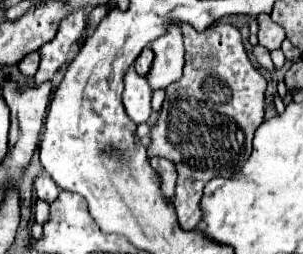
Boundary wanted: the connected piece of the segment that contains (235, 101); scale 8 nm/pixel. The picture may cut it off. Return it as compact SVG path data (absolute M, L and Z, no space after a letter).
M183 25L185 39L185 67L183 77L175 81L175 85L167 87L167 97L155 127L151 129L151 143L147 147L149 155L161 155L171 159L177 165L177 193L173 197L173 205L179 215L179 225L183 229L195 229L201 221L201 195L207 181L213 177L229 177L239 171L247 157L251 155L251 141L255 129L263 123L263 107L265 107L265 85L263 75L251 65L247 53L241 43L241 33L233 25L211 25L207 31L199 33L191 25Z

